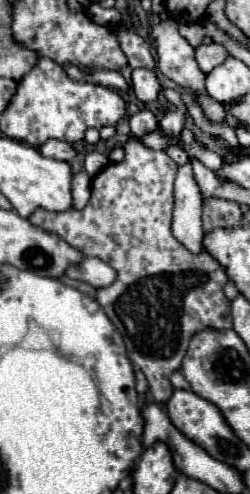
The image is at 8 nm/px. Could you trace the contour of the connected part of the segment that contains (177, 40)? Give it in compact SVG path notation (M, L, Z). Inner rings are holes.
M166 19L166 21L160 21L158 25L152 27L152 37L154 37L154 45L156 45L156 53L158 53L158 69L168 77L172 79L174 83L182 85L182 87L188 87L188 89L194 89L196 91L196 99L198 103L202 105L206 117L214 119L214 121L222 121L226 117L224 113L224 107L220 103L216 103L212 97L206 95L206 89L204 89L204 79L206 75L198 69L198 63L194 59L194 47L178 33L176 29L176 23L172 19Z

